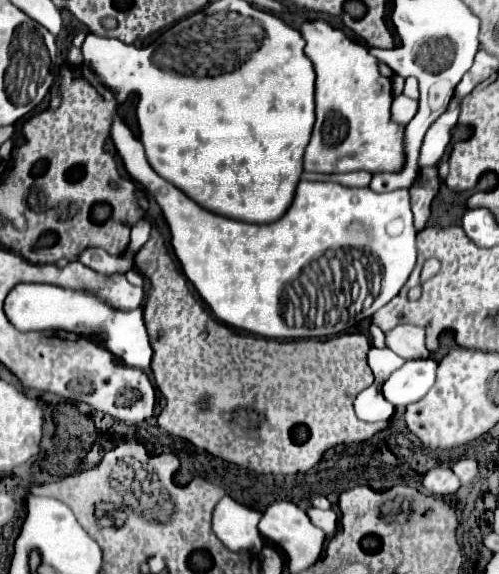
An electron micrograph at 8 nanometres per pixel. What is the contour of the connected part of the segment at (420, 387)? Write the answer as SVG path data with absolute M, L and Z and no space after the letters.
M431 358L409 360L397 368L383 384L383 396L393 406L407 406L421 400L435 382L437 362Z

